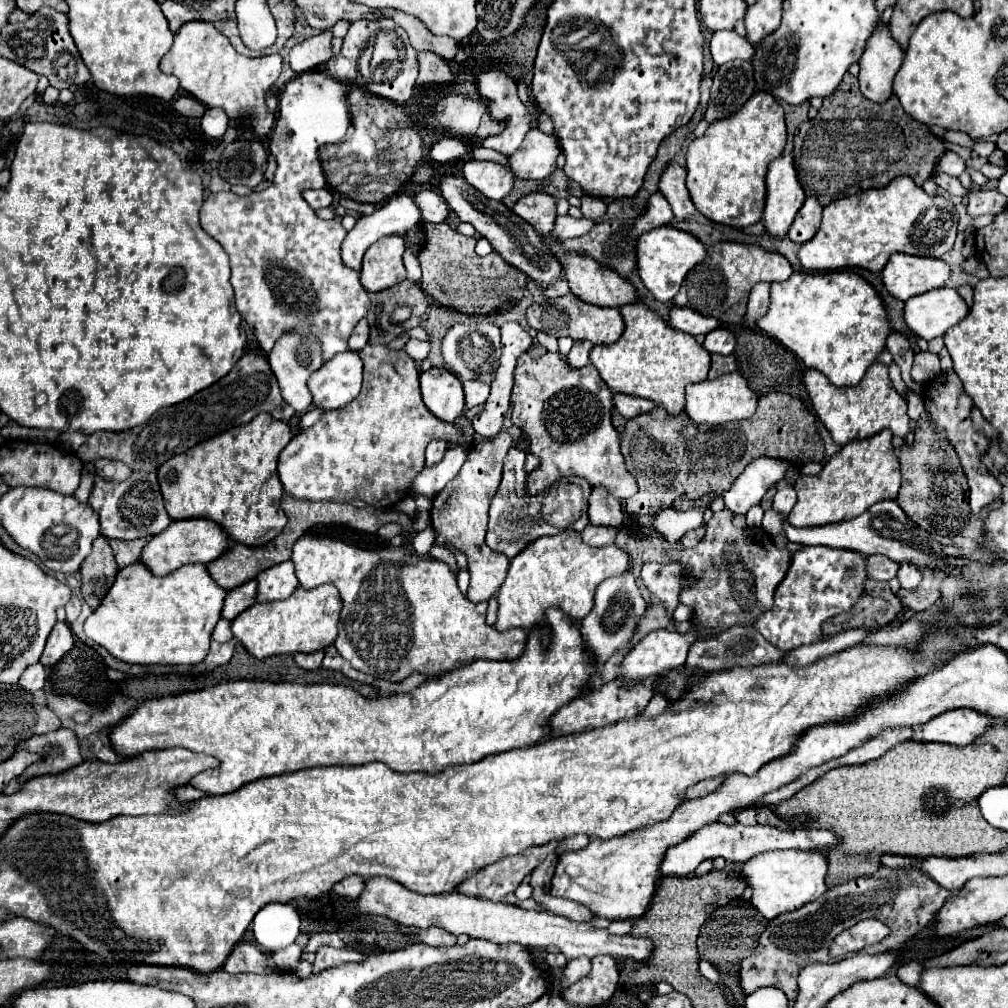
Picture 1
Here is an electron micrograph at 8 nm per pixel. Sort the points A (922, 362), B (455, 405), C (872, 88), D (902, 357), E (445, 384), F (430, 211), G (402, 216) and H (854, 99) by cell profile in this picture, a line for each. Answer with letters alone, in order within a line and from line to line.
A
B E
C
D
F
G
H

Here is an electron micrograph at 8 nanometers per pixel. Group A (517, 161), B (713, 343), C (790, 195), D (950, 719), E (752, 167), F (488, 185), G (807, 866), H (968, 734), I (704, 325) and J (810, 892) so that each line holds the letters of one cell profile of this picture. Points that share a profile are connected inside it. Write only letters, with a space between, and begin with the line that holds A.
A
B
C
D H
E
F
G J
I

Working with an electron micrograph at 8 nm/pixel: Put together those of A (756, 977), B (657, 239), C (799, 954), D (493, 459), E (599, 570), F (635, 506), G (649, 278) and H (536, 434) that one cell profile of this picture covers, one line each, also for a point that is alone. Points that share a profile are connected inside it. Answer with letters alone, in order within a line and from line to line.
A C
B G
D
E
F
H

